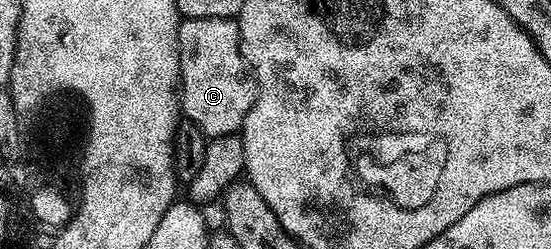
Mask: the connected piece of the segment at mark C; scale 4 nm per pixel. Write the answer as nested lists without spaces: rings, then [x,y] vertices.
[[[197,17],[183,19],[179,25],[179,86],[181,88],[182,118],[193,121],[201,133],[216,139],[222,135],[234,135],[242,132],[245,117],[253,109],[256,85],[241,53],[239,24],[235,19],[221,17]]]

